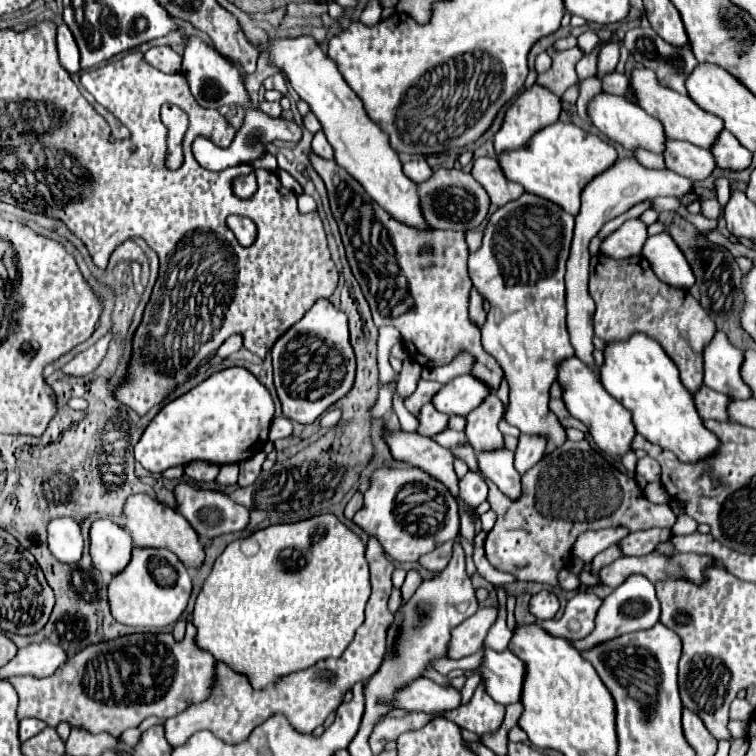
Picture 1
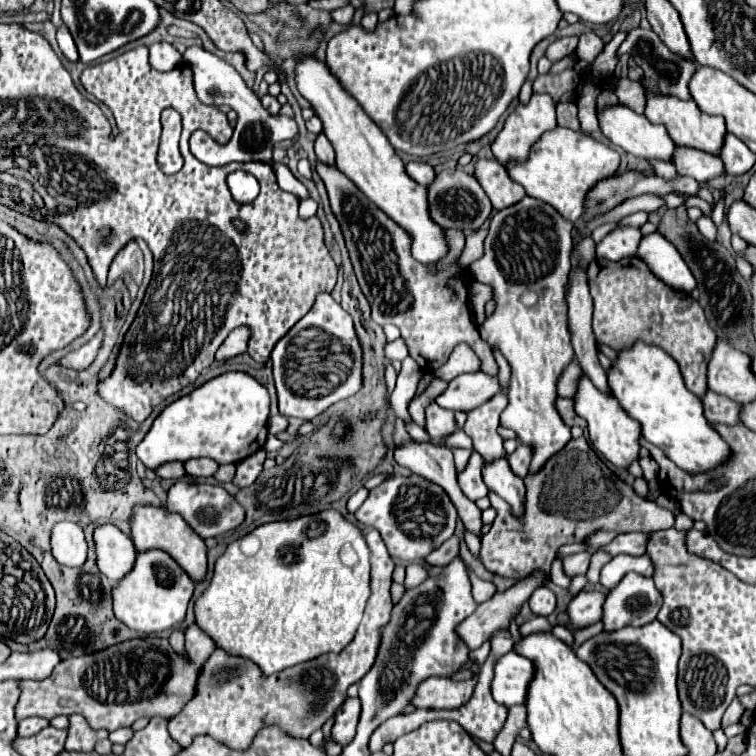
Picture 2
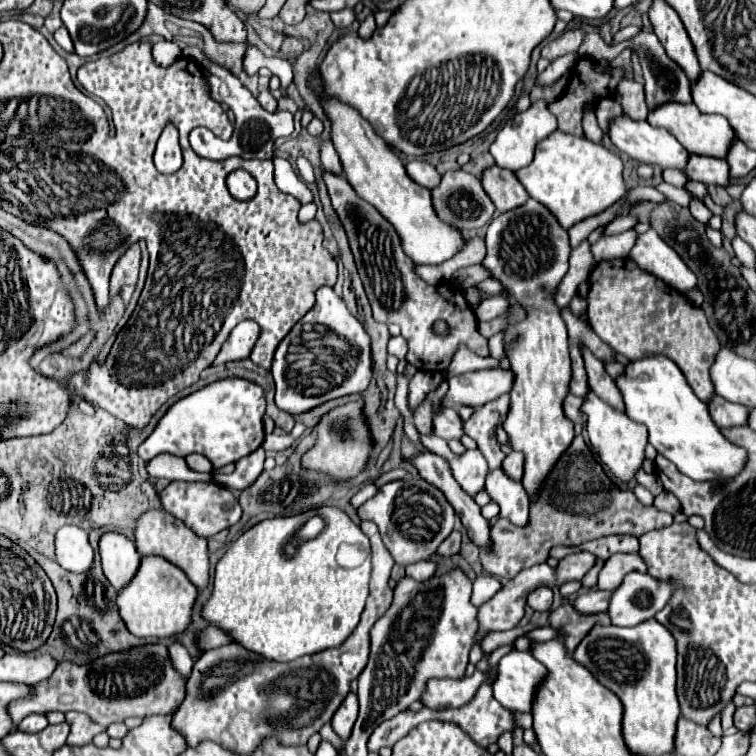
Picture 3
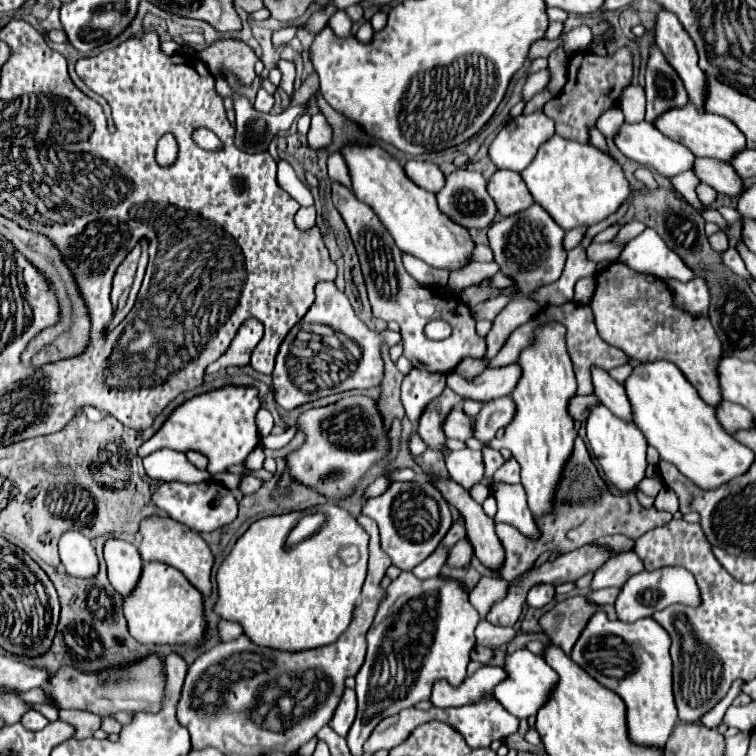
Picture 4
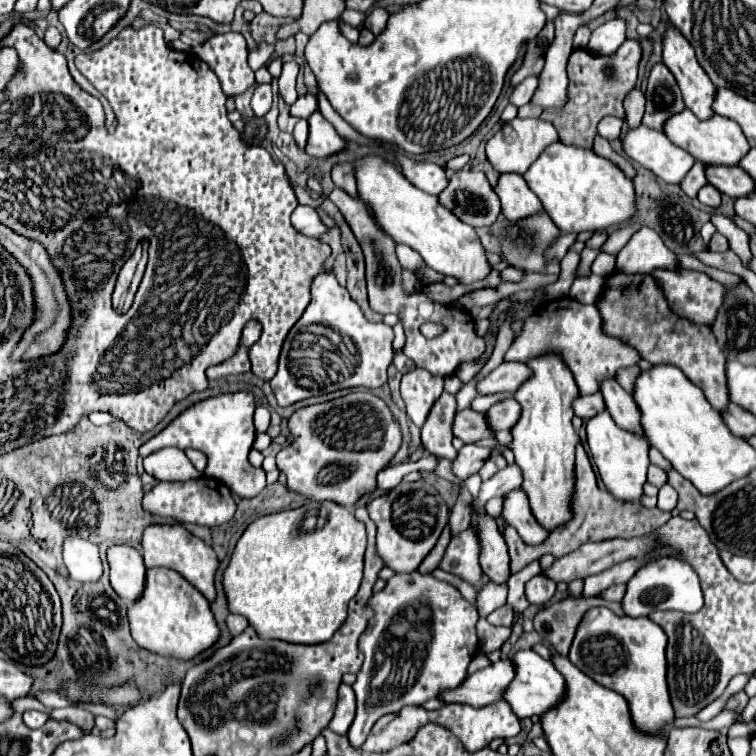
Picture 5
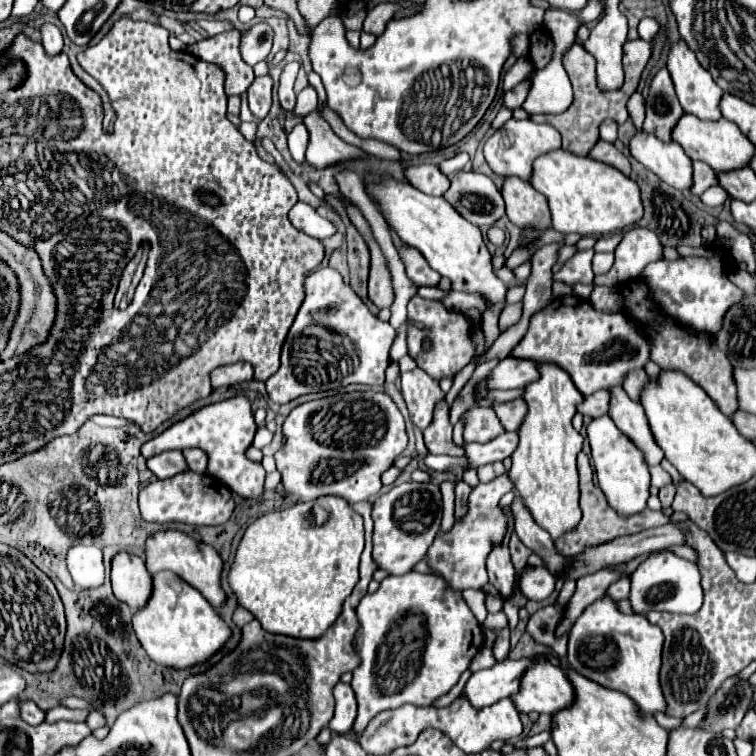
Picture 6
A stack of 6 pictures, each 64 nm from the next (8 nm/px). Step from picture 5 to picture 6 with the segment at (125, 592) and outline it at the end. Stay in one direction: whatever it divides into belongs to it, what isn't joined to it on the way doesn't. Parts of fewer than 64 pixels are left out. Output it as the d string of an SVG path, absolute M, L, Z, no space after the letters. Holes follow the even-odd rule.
M120 550L112 558L112 590L114 596L126 602L134 612L150 598L150 572L144 560L128 550Z

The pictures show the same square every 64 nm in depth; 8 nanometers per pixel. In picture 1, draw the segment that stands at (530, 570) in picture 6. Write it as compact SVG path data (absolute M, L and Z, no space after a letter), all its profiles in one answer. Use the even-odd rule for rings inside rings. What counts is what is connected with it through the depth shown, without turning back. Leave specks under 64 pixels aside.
M542 590L542 592L534 594L532 600L530 600L530 612L538 620L550 620L550 618L554 618L556 612L558 612L558 608L560 608L560 602L558 602L556 594L550 592L550 590Z

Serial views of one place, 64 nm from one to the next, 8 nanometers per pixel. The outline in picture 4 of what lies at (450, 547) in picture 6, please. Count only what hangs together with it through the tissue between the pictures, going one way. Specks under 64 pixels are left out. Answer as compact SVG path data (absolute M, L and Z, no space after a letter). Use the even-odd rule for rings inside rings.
M516 458L506 460L500 470L494 474L494 480L502 480L506 484L520 484L520 466L516 462ZM460 540L448 554L448 564L450 566L466 566L470 564L470 558L472 558L472 546L468 544L468 540Z

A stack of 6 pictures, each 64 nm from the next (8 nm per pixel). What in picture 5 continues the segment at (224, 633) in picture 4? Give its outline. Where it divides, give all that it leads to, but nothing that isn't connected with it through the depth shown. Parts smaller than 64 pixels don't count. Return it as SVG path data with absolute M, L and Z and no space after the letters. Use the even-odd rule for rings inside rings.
M230 614L230 616L226 618L226 626L228 626L228 630L230 630L232 638L234 638L234 636L238 636L240 632L244 632L248 624L246 624L246 620L242 620L242 616L234 616L234 614Z

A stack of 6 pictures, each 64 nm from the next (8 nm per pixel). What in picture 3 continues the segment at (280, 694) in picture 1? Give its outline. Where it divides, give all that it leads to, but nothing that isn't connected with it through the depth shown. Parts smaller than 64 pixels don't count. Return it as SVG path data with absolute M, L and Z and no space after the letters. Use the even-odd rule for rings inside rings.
M362 522L360 528L372 546L372 578L366 608L358 630L352 632L350 640L346 640L342 648L304 656L302 660L294 660L294 664L266 664L266 660L258 660L254 652L238 648L238 644L226 644L204 652L192 668L186 686L186 700L172 716L172 728L184 736L186 744L194 746L202 740L212 740L236 754L250 754L258 748L262 738L276 736L282 744L296 746L306 744L306 740L334 716L350 692L350 682L356 680L368 664L370 628L392 604L392 588L388 586L388 580L394 560L382 544L374 522ZM302 710L310 718L304 728L298 724Z

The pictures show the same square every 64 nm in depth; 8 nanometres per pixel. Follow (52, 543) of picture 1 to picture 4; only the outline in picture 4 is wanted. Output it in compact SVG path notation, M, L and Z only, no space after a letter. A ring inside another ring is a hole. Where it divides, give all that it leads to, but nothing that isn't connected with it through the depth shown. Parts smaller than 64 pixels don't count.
M76 530L64 532L60 536L58 550L60 550L62 566L66 568L66 572L70 576L90 578L90 576L98 574L96 550L94 550L90 538L86 538L84 534L80 534Z

